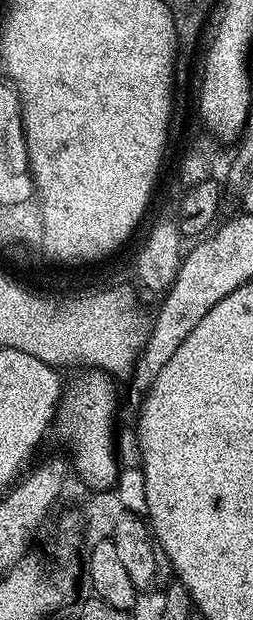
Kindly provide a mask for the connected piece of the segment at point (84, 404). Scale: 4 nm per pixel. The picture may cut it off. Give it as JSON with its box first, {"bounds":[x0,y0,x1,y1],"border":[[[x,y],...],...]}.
{"bounds":[53,369,121,491],"border":[[[102,369],[84,370],[84,374],[77,375],[68,386],[66,383],[53,426],[56,431],[59,429],[60,436],[67,441],[74,473],[75,470],[79,473],[88,491],[110,491],[116,485],[121,471],[121,463],[115,459],[115,442],[111,439],[111,433],[115,430],[116,383]]]}

